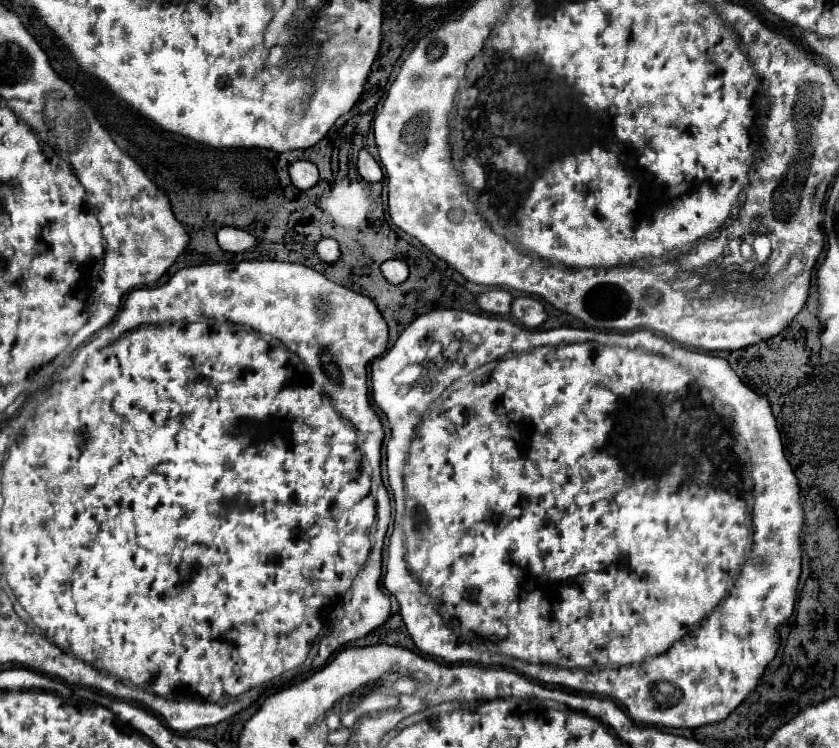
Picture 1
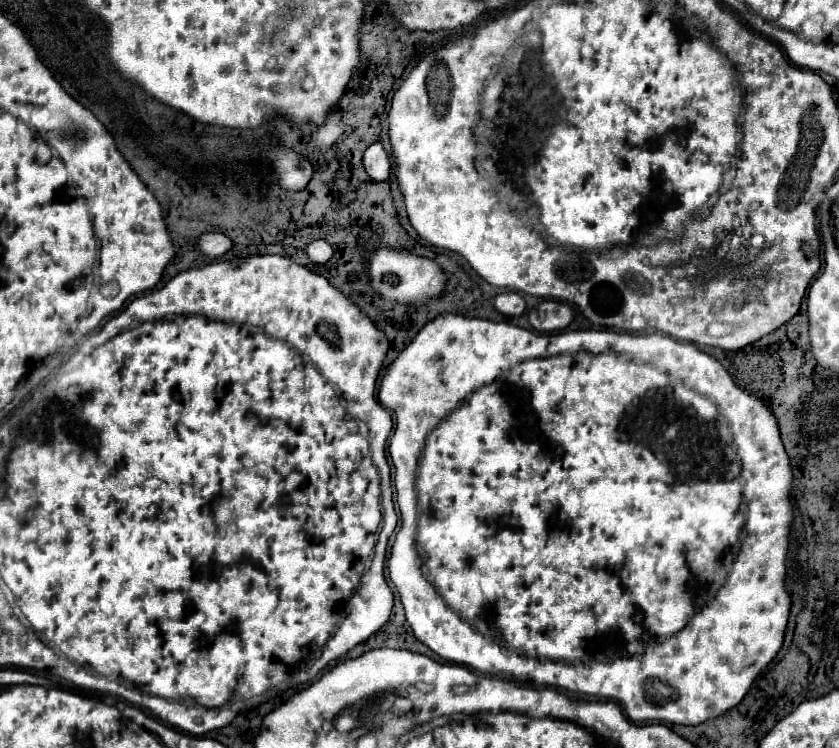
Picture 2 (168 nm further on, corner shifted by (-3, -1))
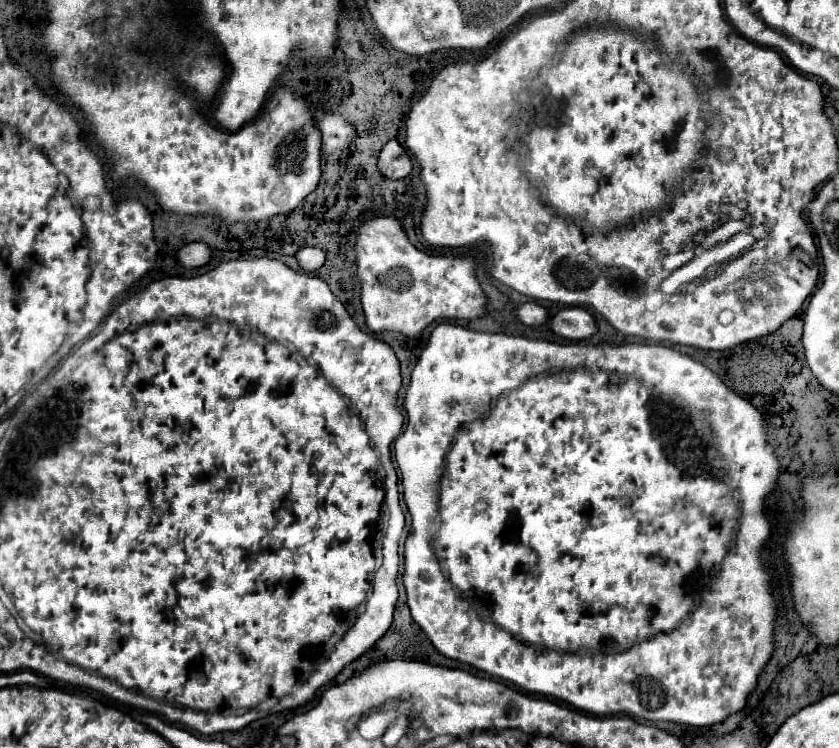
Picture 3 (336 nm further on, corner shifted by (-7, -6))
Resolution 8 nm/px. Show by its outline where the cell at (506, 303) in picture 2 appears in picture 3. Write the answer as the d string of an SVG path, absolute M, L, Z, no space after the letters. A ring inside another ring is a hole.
M524 303L518 307L518 317L524 325L544 325L548 321L548 309L538 303Z

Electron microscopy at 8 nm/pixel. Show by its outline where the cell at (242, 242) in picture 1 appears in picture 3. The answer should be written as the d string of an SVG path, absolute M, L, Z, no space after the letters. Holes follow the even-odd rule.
M188 243L178 251L182 267L202 267L210 261L210 247L206 243Z

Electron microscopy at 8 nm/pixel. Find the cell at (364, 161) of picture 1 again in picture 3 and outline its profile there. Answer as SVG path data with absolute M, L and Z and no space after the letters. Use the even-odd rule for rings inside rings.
M394 139L394 141L388 141L380 151L378 167L384 173L384 177L404 179L412 171L412 159L410 159L410 153Z

